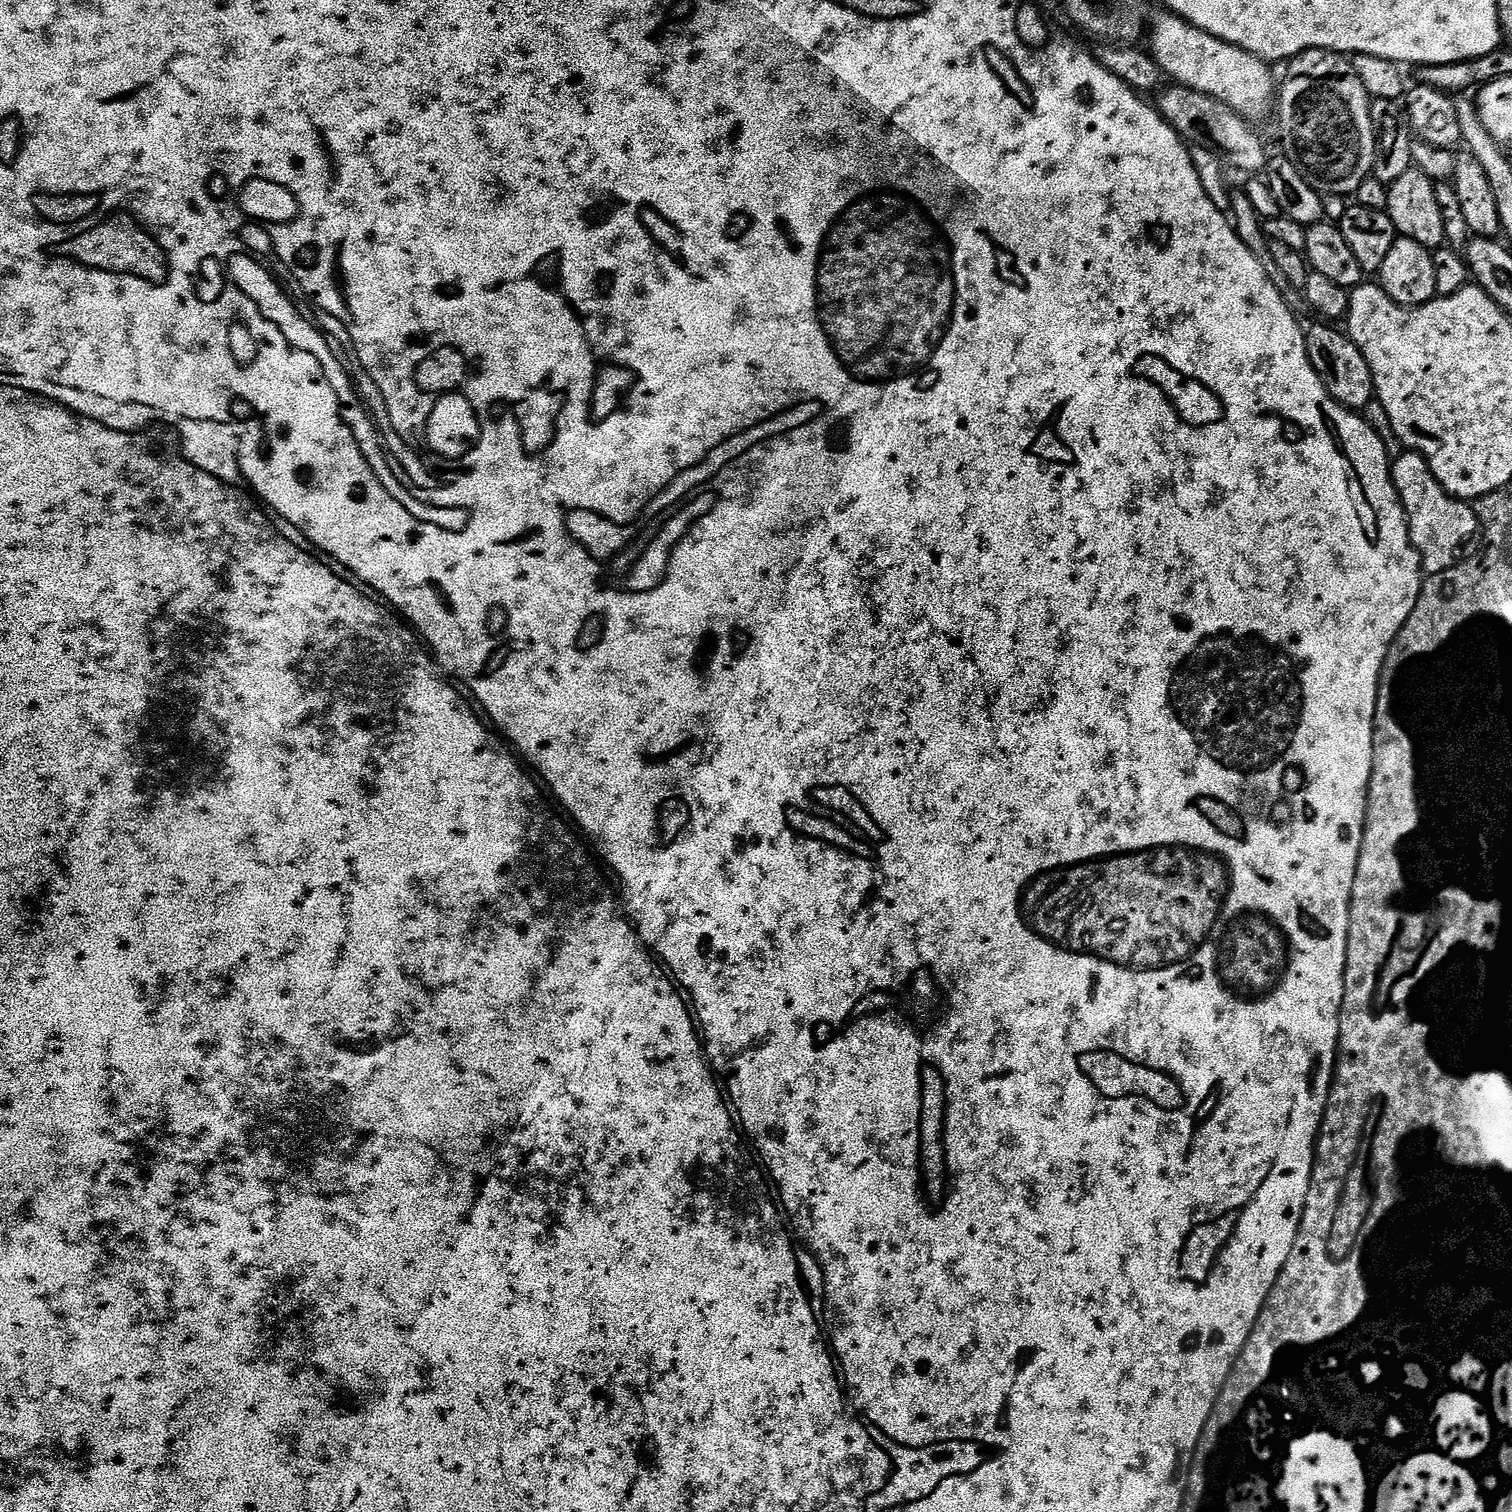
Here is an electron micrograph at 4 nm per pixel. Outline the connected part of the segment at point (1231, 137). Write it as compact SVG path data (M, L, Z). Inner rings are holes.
M1183 86L1165 87L1159 93L1158 111L1164 121L1189 145L1204 147L1220 158L1225 165L1233 164L1240 172L1263 173L1268 167L1270 152L1264 149L1264 140L1253 125L1221 100L1204 92ZM1165 91L1165 92L1164 92ZM1164 92L1164 93L1163 93Z

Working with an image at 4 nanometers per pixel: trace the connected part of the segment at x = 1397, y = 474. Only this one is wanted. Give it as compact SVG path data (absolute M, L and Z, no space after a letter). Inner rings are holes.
M1411 450L1401 453L1390 464L1392 481L1404 507L1404 517L1408 520L1408 537L1418 550L1423 571L1428 576L1433 576L1477 555L1482 544L1482 525L1475 507L1456 499L1445 485L1438 482L1438 478L1434 478L1428 460L1422 453Z

